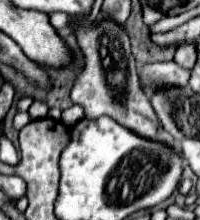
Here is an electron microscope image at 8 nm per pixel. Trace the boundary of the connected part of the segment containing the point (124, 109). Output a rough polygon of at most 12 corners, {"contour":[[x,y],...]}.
{"contour":[[78,28],[84,70],[70,98],[174,146],[138,84],[124,28]]}

